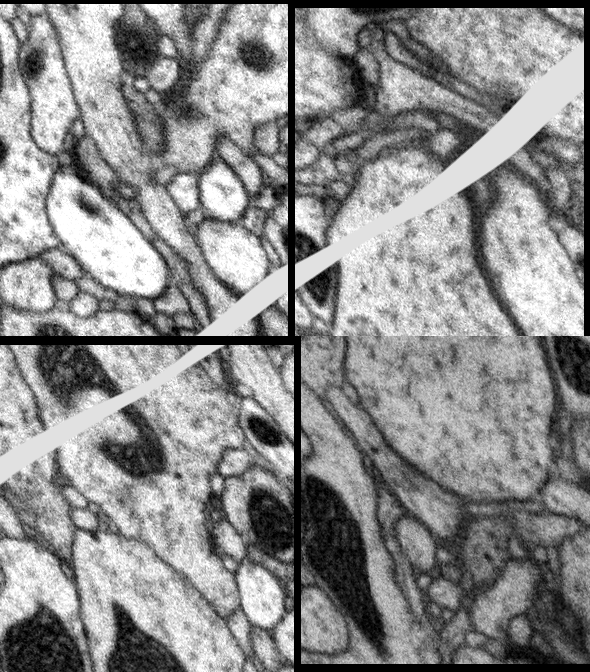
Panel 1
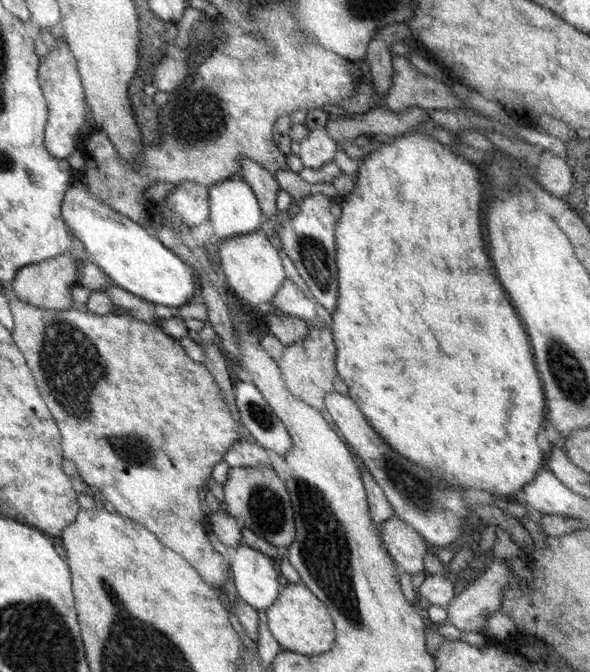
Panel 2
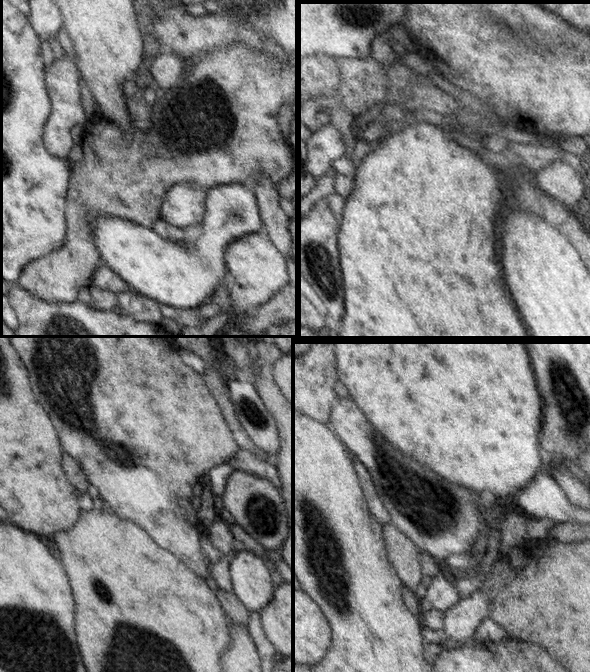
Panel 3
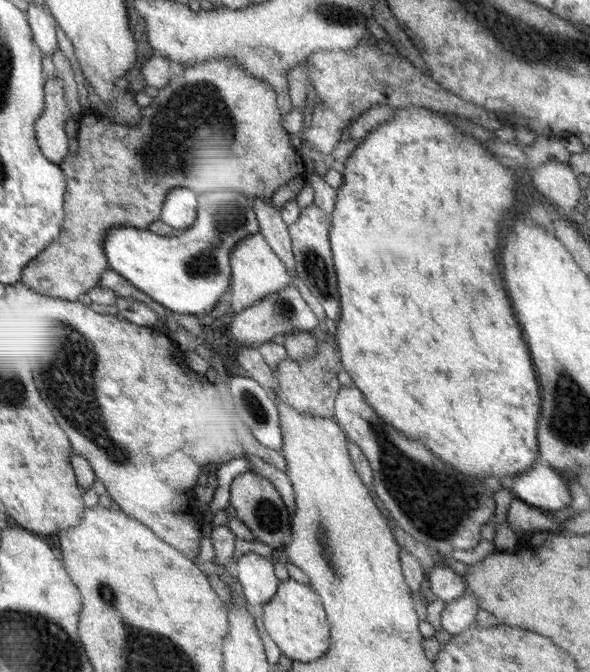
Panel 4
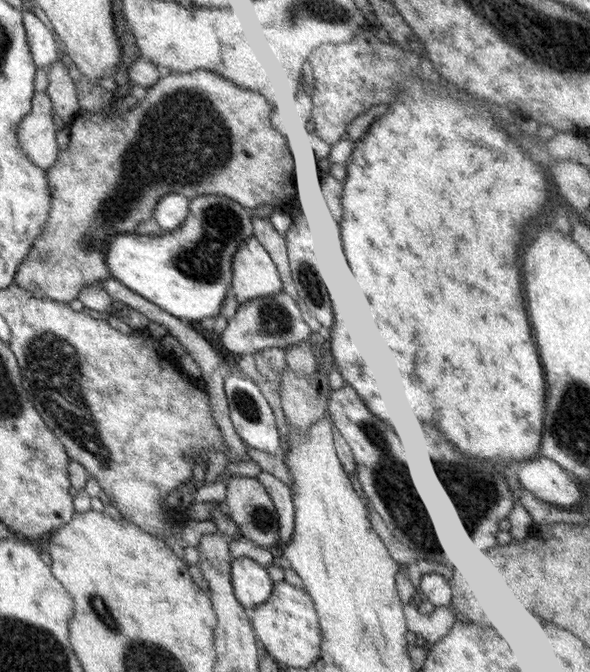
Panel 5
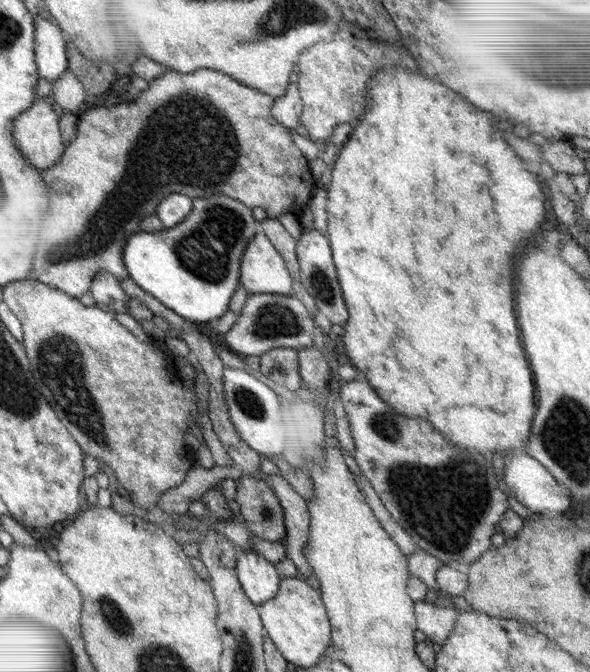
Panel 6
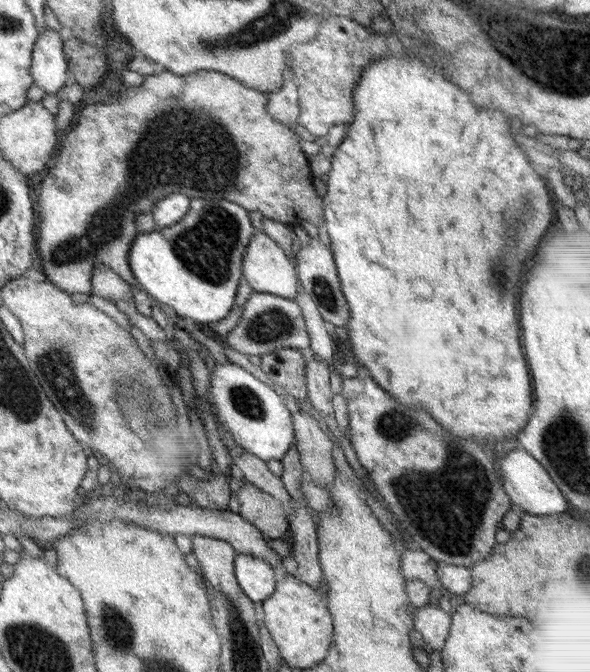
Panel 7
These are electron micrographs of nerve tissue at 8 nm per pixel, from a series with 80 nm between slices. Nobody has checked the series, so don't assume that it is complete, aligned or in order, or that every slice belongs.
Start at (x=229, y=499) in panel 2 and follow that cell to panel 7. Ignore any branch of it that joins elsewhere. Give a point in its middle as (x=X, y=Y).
(x=266, y=514)

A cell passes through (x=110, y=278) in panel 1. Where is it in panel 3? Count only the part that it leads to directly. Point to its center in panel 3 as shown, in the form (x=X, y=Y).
(x=180, y=277)

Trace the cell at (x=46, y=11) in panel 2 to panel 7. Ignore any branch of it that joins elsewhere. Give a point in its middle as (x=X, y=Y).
(x=48, y=65)

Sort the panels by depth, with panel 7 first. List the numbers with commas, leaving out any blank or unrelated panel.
7, 6, 5, 4, 3, 2, 1

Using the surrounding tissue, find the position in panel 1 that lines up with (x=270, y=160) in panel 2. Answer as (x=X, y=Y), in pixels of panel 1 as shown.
(x=257, y=156)

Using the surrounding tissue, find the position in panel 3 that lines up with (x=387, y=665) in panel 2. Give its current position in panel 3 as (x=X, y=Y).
(x=386, y=671)

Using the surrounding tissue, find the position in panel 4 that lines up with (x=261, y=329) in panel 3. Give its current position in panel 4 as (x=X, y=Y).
(x=259, y=331)

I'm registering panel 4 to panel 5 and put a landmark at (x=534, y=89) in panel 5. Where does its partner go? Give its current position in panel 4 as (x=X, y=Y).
(x=520, y=95)

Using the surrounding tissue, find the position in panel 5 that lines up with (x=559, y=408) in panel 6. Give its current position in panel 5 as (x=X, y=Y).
(x=567, y=404)

